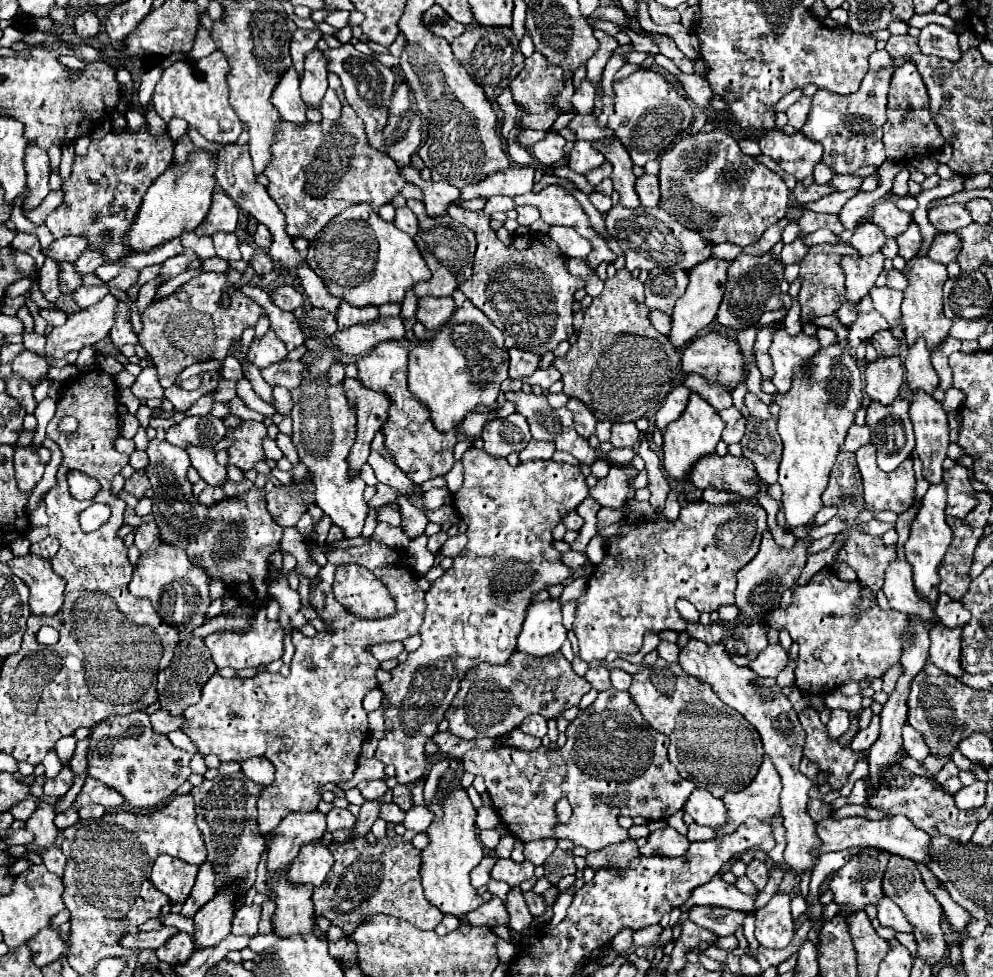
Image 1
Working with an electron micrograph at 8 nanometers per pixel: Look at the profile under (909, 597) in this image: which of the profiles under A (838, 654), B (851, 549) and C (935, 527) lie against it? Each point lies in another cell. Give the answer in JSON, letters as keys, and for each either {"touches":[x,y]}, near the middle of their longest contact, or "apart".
{"A":{"touches":[899,611]},"B":{"touches":[884,573]},"C":{"touches":[915,586]}}

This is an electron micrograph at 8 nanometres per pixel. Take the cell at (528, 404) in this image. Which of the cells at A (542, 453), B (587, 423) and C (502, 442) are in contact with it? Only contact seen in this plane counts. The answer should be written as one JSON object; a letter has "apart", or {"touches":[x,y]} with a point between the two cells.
{"A":{"touches":[546,441]},"B":{"touches":[574,424]},"C":{"touches":[527,423]}}

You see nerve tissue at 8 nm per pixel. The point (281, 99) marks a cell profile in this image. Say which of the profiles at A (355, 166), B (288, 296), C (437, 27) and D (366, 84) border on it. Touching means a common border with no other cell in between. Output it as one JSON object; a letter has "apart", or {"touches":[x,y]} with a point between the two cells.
{"A":{"touches":[293,122]},"B":"apart","C":"apart","D":"apart"}

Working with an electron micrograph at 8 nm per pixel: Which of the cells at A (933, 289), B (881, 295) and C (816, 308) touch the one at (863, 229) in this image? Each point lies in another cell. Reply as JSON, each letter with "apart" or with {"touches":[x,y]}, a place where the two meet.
{"A":"apart","B":"apart","C":{"touches":[853,248]}}

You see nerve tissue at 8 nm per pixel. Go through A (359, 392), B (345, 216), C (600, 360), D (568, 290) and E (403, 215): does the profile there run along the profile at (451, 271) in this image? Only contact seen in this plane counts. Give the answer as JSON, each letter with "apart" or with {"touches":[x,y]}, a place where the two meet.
{"A":"apart","B":{"touches":[425,263]},"C":"apart","D":{"touches":[476,244]},"E":{"touches":[415,217]}}

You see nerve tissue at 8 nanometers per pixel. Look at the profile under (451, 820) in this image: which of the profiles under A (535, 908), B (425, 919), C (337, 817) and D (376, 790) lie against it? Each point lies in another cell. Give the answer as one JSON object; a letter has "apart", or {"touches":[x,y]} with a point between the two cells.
{"A":"apart","B":{"touches":[423,888]},"C":"apart","D":"apart"}

